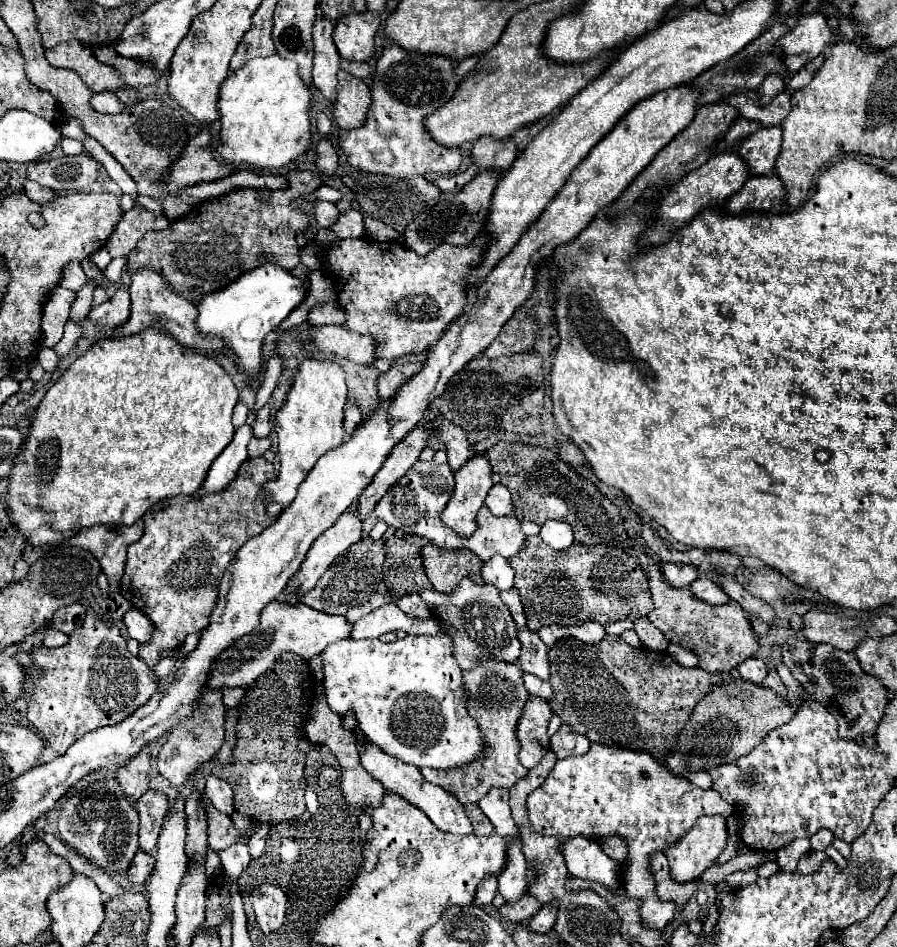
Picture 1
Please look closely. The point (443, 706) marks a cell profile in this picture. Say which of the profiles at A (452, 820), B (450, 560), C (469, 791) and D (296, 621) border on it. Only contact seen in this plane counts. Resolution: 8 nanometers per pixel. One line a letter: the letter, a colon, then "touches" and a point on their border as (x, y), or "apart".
A: touches (377, 744)
B: apart
C: touches (480, 729)
D: touches (334, 642)

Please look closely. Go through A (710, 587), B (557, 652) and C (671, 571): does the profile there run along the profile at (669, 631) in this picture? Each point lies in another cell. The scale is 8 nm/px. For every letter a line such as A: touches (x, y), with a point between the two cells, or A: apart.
A: touches (705, 601)
B: touches (715, 672)
C: touches (667, 581)

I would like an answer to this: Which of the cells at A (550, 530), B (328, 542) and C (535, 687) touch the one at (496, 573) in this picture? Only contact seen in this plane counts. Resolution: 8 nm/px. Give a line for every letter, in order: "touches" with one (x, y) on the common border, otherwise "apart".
A: apart
B: apart
C: apart

